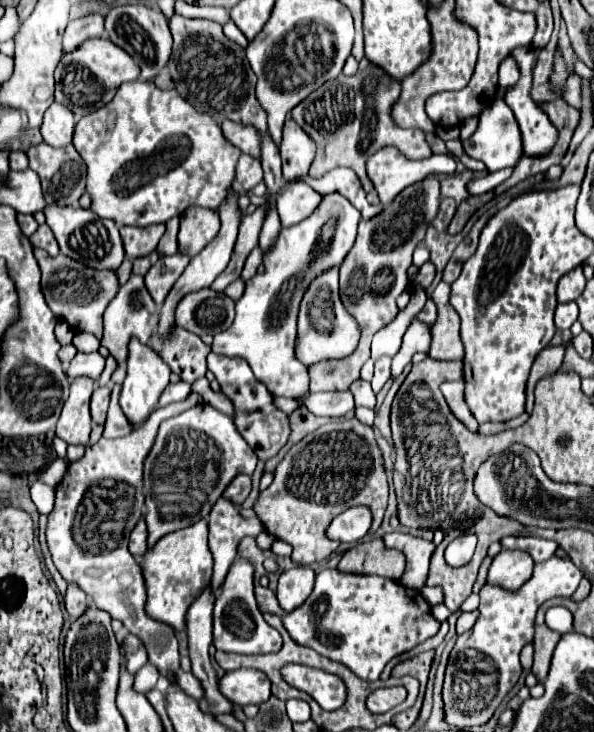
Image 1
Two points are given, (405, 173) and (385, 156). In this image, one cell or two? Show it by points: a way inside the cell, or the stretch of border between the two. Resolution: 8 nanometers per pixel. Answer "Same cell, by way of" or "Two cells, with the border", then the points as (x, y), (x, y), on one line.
Same cell, by way of (395, 165)

